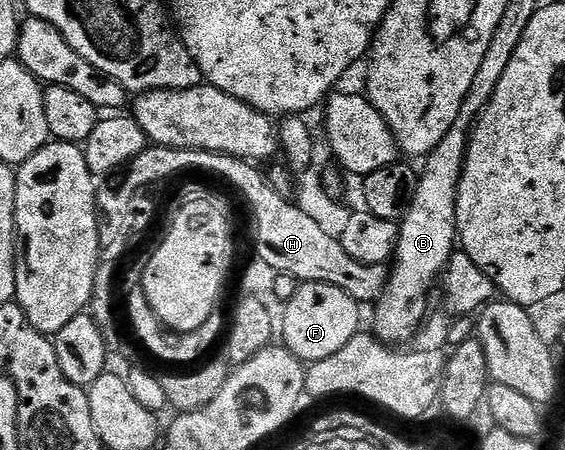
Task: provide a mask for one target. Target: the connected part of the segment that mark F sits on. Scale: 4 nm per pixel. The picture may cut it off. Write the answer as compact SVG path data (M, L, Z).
M329 283L300 284L299 290L282 306L283 338L282 344L296 359L304 363L314 363L321 359L329 359L329 355L337 355L349 339L353 339L361 331L359 325L360 302L353 300L341 287L333 287Z

